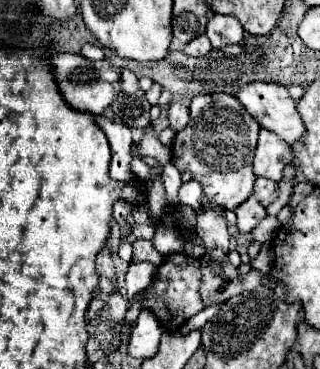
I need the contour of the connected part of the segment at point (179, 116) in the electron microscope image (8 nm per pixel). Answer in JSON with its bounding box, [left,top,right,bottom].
[168,103,190,131]

